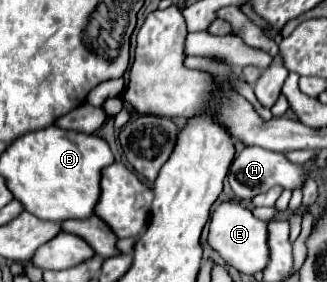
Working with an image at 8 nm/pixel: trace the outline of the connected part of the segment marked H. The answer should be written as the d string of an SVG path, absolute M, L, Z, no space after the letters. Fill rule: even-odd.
M245 146L233 160L231 170L227 174L227 180L235 192L235 196L239 200L251 200L255 194L261 194L265 190L271 188L271 184L279 184L283 188L301 188L303 180L307 178L307 170L299 164L289 162L283 154L279 152L269 152L265 148L257 148L257 146Z

